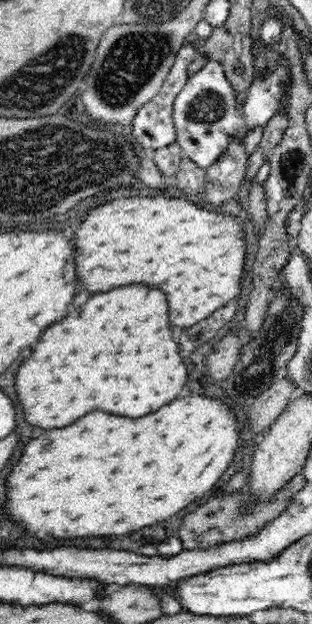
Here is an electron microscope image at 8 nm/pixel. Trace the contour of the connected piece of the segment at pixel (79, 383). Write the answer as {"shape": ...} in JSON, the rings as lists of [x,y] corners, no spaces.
{"shape":[[[130,284],[110,292],[94,294],[88,302],[64,320],[52,324],[42,334],[36,350],[26,358],[16,376],[16,392],[22,402],[26,420],[40,428],[60,428],[72,424],[86,412],[104,410],[118,412],[118,416],[146,416],[156,412],[162,404],[178,398],[188,380],[188,370],[182,360],[178,344],[172,340],[172,326],[168,314],[168,298],[162,290],[146,284]]]}

